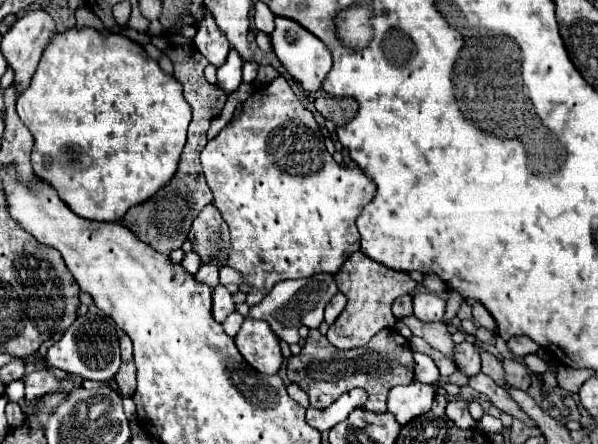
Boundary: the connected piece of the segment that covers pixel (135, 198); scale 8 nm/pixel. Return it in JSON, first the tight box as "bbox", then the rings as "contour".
{"bbox":[17,29,191,221],"contour":[[[69,29],[65,33],[59,33],[49,47],[43,51],[43,57],[39,61],[39,67],[31,79],[31,85],[27,87],[25,93],[21,93],[17,97],[17,115],[21,117],[21,121],[27,125],[27,129],[33,133],[35,137],[35,147],[31,153],[31,163],[33,163],[33,171],[53,183],[53,187],[59,191],[61,199],[81,217],[85,219],[95,219],[95,221],[121,221],[125,217],[125,213],[129,211],[129,207],[135,207],[137,203],[143,203],[145,199],[153,197],[157,189],[165,187],[165,183],[169,183],[169,179],[173,179],[177,165],[179,165],[179,157],[181,151],[185,147],[185,137],[187,137],[187,127],[191,121],[191,109],[189,103],[183,97],[183,87],[177,79],[173,79],[173,75],[165,75],[161,71],[161,67],[157,65],[157,61],[153,61],[137,43],[129,41],[123,35],[101,35],[95,29]]]}

